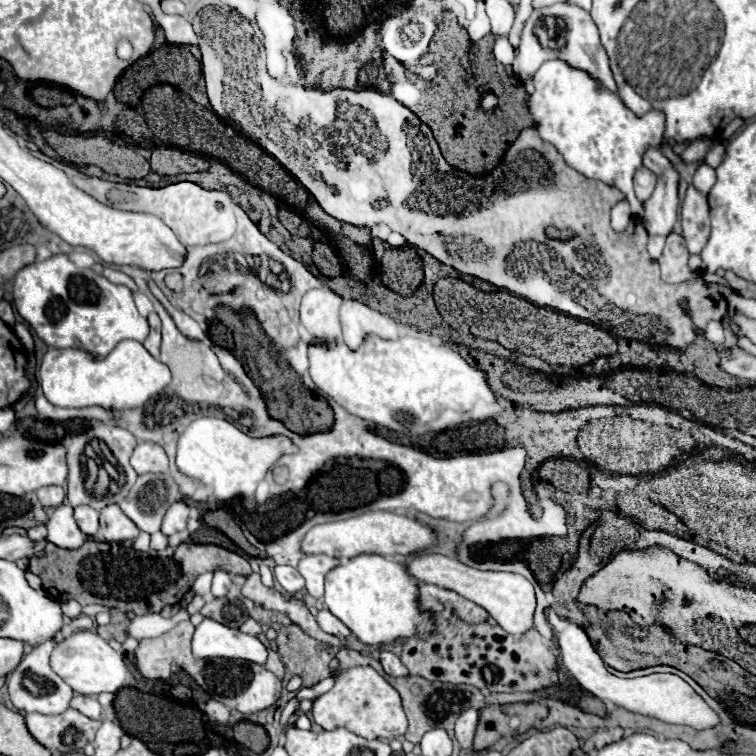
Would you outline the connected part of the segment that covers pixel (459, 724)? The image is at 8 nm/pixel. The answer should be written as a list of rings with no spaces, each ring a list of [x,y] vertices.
[[[474,708],[462,712],[462,716],[458,716],[458,720],[456,720],[456,730],[454,730],[456,732],[456,740],[466,750],[472,748],[476,724],[478,724],[478,710],[474,710]]]

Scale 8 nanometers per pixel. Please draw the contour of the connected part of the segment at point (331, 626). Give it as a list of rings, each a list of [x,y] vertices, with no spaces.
[[[320,610],[318,616],[316,616],[316,622],[326,634],[332,634],[332,636],[338,636],[338,638],[348,638],[350,636],[350,630],[328,610]]]

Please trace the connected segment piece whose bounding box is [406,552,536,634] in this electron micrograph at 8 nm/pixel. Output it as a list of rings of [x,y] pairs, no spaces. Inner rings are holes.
[[[412,554],[406,562],[408,574],[416,578],[418,582],[426,584],[436,584],[448,590],[458,592],[460,596],[472,600],[474,604],[482,606],[496,622],[502,626],[506,632],[522,634],[526,628],[532,628],[532,614],[536,608],[536,598],[534,598],[534,586],[520,574],[508,574],[508,572],[478,572],[476,568],[466,568],[460,560],[454,560],[444,554]]]

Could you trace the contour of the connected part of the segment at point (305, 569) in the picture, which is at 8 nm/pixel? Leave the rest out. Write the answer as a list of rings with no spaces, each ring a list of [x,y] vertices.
[[[312,554],[312,556],[302,556],[298,562],[298,572],[306,580],[306,590],[314,598],[322,598],[322,588],[324,588],[324,576],[338,564],[336,558],[322,556],[322,554]]]

